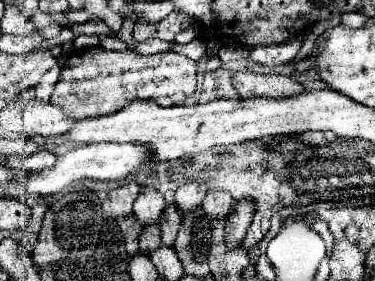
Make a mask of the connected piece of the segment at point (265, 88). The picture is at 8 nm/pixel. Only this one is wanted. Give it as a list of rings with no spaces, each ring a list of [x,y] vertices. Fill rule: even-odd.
[[[237,72],[235,74],[235,88],[243,98],[289,98],[301,94],[305,88],[301,82],[289,76],[277,74],[255,74],[255,72]]]

